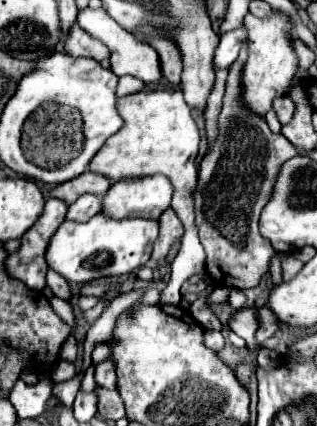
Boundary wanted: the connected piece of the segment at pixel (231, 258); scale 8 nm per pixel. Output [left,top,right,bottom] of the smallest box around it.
[194,47,298,289]

